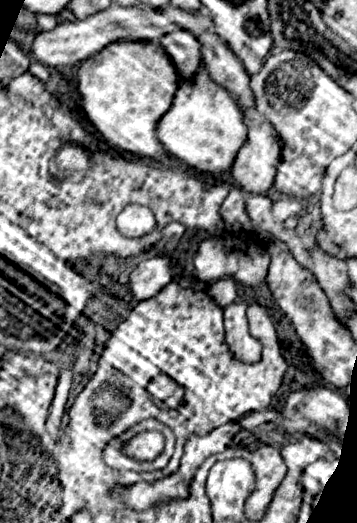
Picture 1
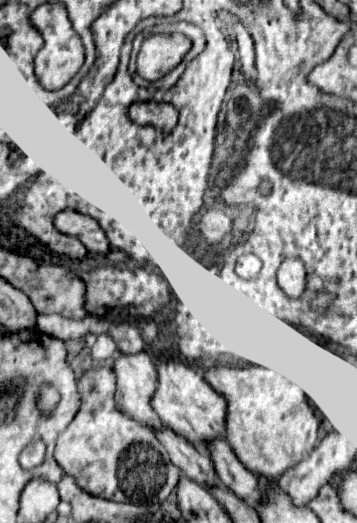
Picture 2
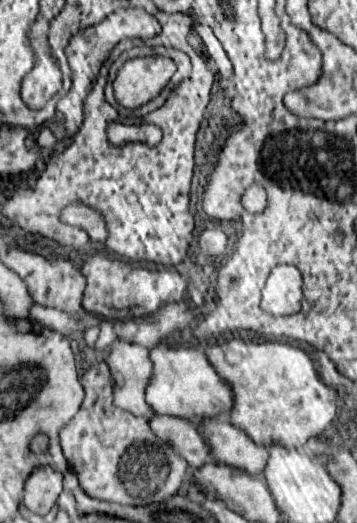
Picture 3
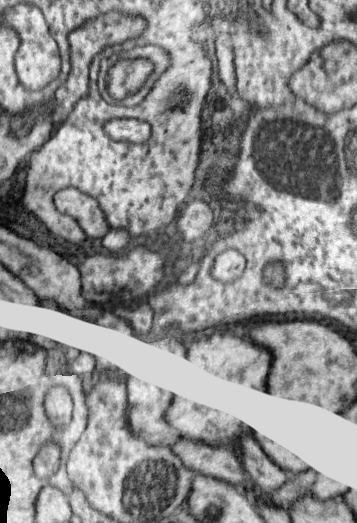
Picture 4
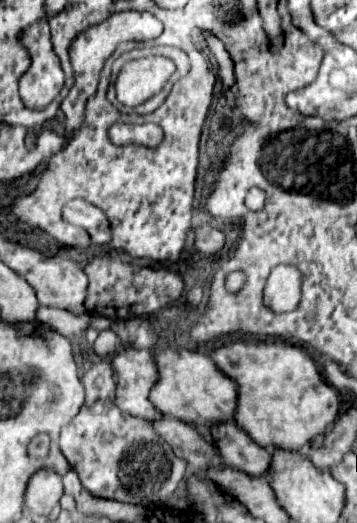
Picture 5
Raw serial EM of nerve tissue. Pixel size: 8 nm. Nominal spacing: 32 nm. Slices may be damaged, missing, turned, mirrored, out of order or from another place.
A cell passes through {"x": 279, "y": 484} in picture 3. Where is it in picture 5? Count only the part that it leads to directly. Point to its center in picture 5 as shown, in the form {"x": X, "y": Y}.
{"x": 314, "y": 499}

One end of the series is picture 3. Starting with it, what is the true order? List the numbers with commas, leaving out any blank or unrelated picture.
3, 5, 2, 4, 1

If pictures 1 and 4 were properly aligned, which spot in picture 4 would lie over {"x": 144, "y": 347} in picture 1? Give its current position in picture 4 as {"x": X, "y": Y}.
{"x": 168, "y": 157}

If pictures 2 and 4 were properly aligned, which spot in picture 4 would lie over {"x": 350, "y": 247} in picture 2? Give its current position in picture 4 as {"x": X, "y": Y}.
{"x": 332, "y": 250}

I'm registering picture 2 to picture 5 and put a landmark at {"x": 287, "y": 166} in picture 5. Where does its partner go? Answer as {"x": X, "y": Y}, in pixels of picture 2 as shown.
{"x": 299, "y": 151}

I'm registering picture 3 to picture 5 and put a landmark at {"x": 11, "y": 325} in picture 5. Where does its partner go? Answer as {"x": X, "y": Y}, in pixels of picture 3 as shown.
{"x": 11, "y": 325}

